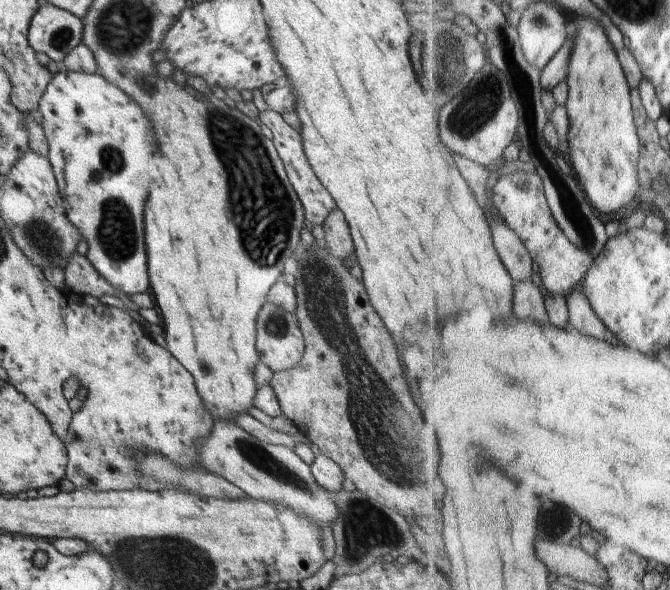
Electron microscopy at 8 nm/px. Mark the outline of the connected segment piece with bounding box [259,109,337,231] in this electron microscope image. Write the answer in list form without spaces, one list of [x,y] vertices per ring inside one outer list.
[[[267,109],[260,111],[259,118],[262,121],[262,124],[268,126],[272,131],[272,142],[275,144],[275,148],[282,159],[288,180],[290,181],[292,188],[296,191],[304,208],[304,226],[308,226],[312,231],[314,226],[323,224],[330,212],[332,212],[334,208],[337,208],[336,202],[332,200],[332,196],[328,194],[328,190],[322,186],[322,183],[318,180],[316,174],[314,174],[314,169],[311,167],[311,164],[305,155],[301,134],[286,124],[284,119],[282,119],[281,114],[273,112],[273,110]]]

